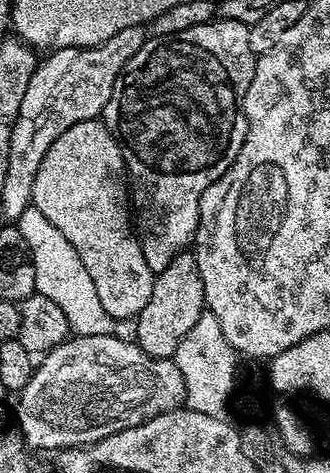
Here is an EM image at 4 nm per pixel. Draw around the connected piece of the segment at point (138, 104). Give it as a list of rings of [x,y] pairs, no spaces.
[[[214,19],[199,27],[191,27],[191,31],[179,31],[166,37],[150,36],[143,43],[143,47],[139,47],[139,51],[135,51],[135,55],[131,55],[131,59],[121,68],[121,74],[115,79],[115,87],[111,91],[111,99],[107,99],[103,120],[105,126],[113,132],[115,140],[121,145],[121,154],[125,160],[125,172],[131,182],[131,209],[135,214],[137,242],[141,244],[143,259],[147,259],[147,267],[151,267],[151,271],[155,275],[161,273],[167,267],[167,263],[171,263],[171,259],[175,259],[180,253],[186,252],[190,248],[191,242],[197,235],[199,203],[203,191],[207,191],[207,187],[211,187],[211,183],[218,181],[228,171],[243,147],[247,135],[245,96],[247,87],[251,87],[251,79],[256,66],[257,57],[251,51],[249,26],[238,21]]]

